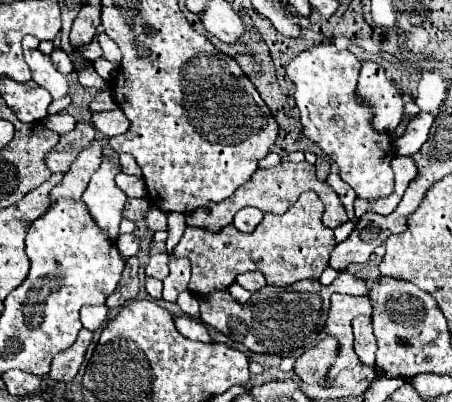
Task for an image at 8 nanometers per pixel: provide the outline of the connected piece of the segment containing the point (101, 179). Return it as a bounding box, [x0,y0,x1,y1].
[82,162,126,236]

